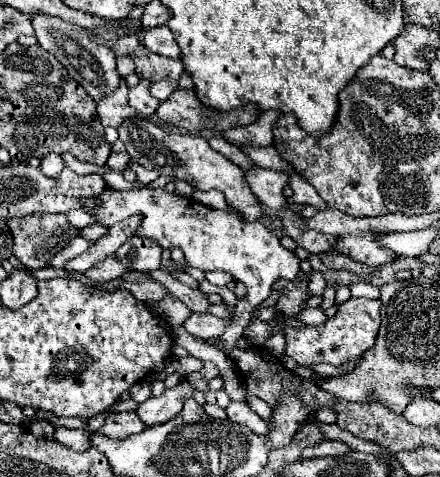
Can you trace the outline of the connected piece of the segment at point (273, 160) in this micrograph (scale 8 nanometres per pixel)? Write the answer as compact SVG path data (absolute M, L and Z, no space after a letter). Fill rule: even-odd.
M240 146L240 150L256 164L262 168L272 168L272 170L290 170L290 164L286 160L280 158L280 154L276 152L274 146L264 146L264 148L244 148Z

